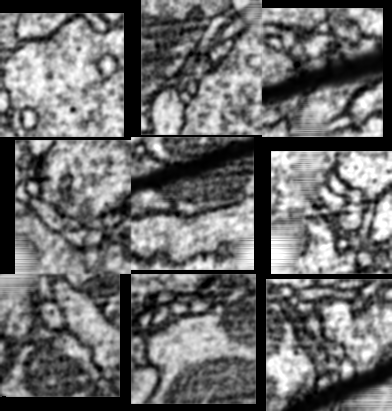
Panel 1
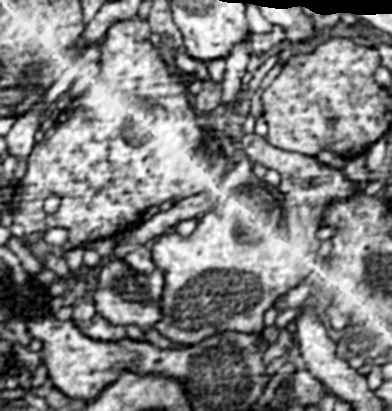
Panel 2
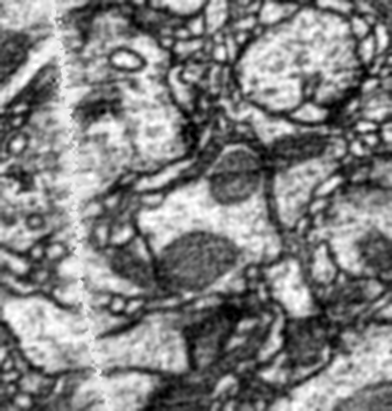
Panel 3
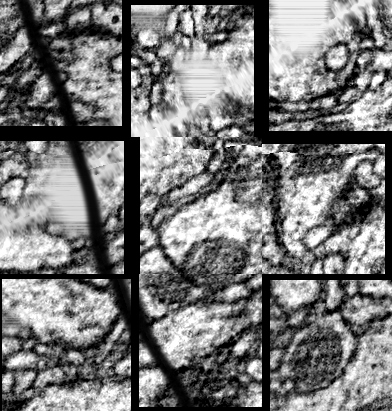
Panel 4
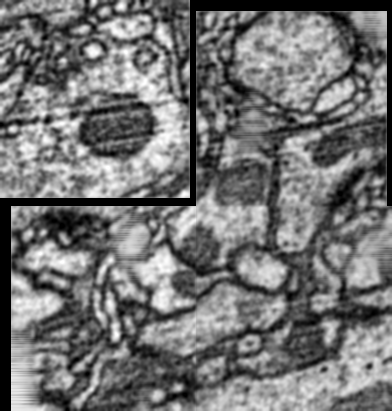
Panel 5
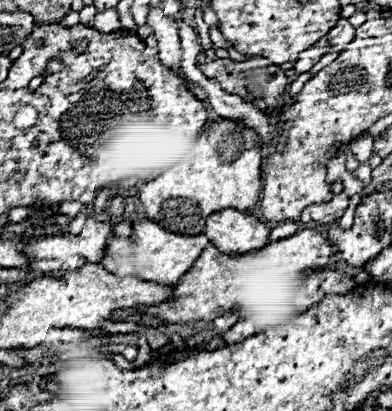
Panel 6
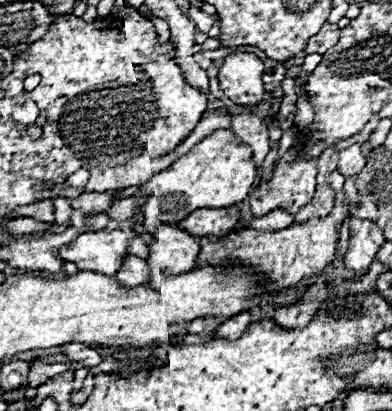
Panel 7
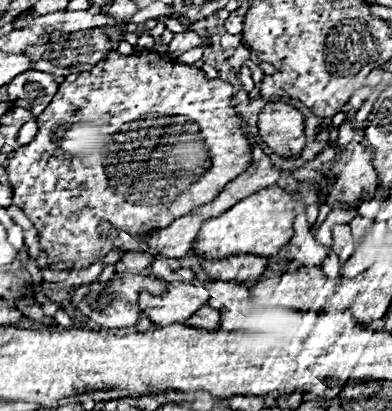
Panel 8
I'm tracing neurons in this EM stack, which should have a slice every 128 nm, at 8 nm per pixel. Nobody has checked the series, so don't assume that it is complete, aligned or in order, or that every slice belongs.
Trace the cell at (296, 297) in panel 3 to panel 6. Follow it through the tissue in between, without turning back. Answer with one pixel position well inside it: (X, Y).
(235, 231)

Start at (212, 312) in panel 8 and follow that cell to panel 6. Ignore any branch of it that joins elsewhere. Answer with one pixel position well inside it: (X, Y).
(118, 255)

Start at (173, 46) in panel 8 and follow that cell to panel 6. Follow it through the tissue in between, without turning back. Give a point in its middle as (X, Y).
(140, 9)

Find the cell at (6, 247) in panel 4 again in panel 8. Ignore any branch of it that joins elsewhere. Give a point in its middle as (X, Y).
(181, 299)

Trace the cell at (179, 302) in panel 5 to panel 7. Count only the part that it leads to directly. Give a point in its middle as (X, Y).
(172, 251)

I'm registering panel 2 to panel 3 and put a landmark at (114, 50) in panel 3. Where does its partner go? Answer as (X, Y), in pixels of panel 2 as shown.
(141, 74)

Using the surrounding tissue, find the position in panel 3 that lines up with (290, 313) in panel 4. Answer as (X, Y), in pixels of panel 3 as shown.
(273, 301)

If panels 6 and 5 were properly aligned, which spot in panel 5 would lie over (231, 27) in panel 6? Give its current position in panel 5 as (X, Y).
(247, 68)

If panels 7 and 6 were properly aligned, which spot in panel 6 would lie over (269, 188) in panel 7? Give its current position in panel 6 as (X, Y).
(278, 190)

